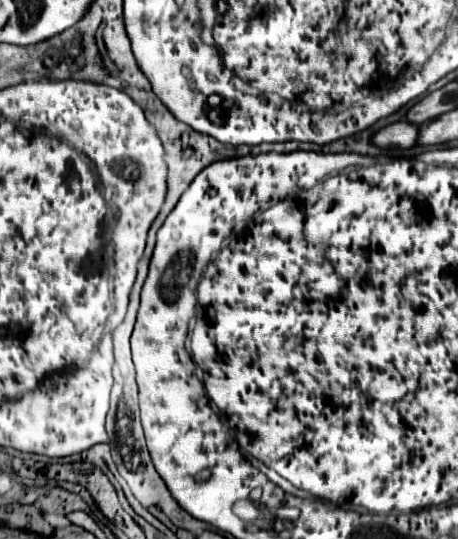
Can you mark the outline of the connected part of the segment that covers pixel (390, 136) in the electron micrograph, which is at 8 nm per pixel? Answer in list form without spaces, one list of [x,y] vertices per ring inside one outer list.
[[[403,120],[381,128],[373,136],[373,142],[379,148],[413,148],[417,144],[417,136],[419,136],[419,128]]]

